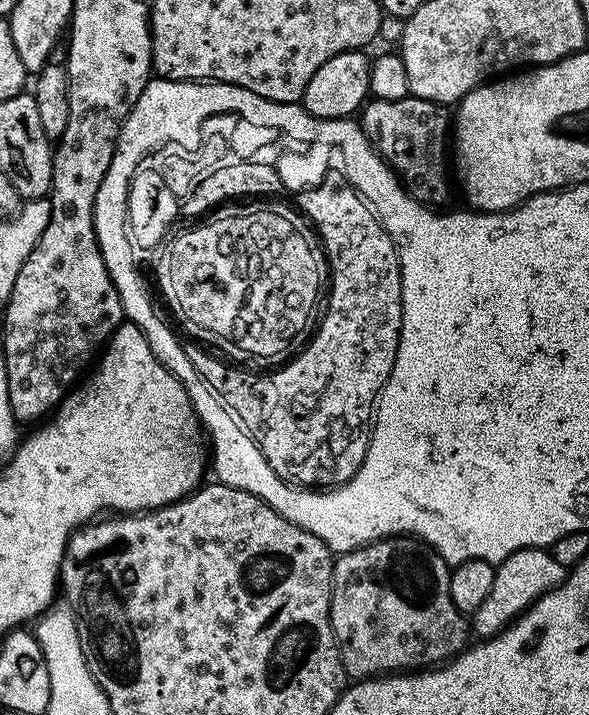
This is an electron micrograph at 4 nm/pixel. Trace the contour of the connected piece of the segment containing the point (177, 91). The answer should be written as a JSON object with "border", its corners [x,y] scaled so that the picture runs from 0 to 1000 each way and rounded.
{"border":[[[277,109],[253,110],[251,117],[234,137],[234,143],[226,148],[224,158],[219,159],[207,175],[207,189],[197,197],[197,213],[190,217],[183,241],[178,243],[173,260],[163,273],[163,295],[160,298],[163,305],[163,337],[170,340],[170,354],[177,359],[194,355],[200,351],[200,344],[212,340],[209,295],[212,292],[214,266],[211,259],[217,259],[226,235],[239,231],[248,220],[275,218],[275,210],[285,204],[287,199],[295,201],[295,197],[306,194],[306,192],[323,192],[323,182],[317,175],[333,173],[333,168],[340,168],[340,162],[353,162],[353,157],[380,157],[380,151],[401,151],[401,157],[414,157],[414,162],[421,162],[421,168],[435,168],[441,173],[448,173],[455,168],[472,171],[474,179],[494,186],[494,192],[504,192],[513,186],[513,176],[509,176],[513,151],[508,144],[463,145],[462,141],[445,137],[424,126],[406,123],[402,117],[321,115],[317,112],[280,112]]]}

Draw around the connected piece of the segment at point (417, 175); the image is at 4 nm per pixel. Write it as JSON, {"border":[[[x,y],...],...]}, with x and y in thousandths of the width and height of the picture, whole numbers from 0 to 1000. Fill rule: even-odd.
{"border":[[[698,131],[681,140],[632,137],[610,158],[608,172],[701,280],[722,288],[752,287],[761,274],[761,213],[764,218],[764,157],[756,147]]]}

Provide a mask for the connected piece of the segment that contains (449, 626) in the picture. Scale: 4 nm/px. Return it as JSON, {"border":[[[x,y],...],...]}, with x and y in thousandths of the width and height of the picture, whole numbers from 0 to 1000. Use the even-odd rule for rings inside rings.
{"border":[[[654,752],[638,755],[632,761],[621,761],[616,766],[604,766],[598,772],[587,772],[569,779],[564,790],[564,835],[560,836],[560,870],[564,885],[570,894],[570,902],[581,920],[586,947],[593,952],[630,951],[642,945],[662,945],[667,943],[699,943],[708,937],[739,934],[776,917],[796,905],[798,873],[789,857],[771,848],[771,836],[764,836],[764,808],[767,801],[764,790],[749,778],[733,775],[725,778],[706,766],[691,761],[694,757],[686,752]]]}

